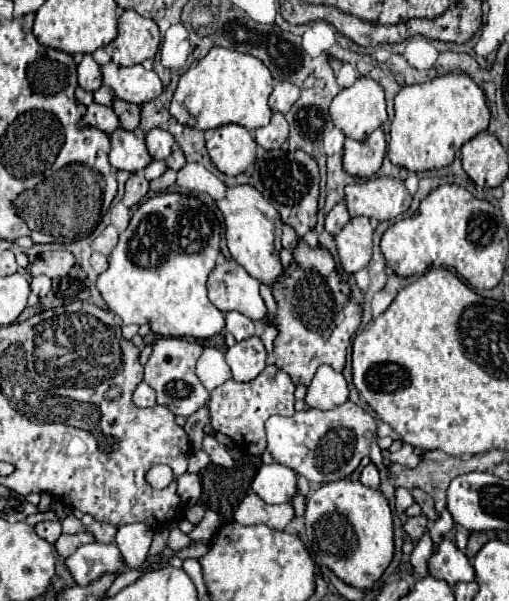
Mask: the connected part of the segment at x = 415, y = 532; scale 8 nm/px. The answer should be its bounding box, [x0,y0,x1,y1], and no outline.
[403,516,427,540]

